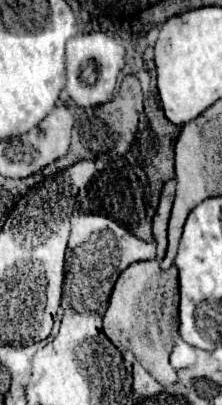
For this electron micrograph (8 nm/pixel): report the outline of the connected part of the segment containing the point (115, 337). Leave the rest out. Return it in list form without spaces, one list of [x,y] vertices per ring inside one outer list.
[[[174,179],[164,184],[160,204],[152,222],[152,232],[156,240],[156,258],[134,262],[118,276],[108,302],[108,310],[104,314],[104,334],[108,336],[108,340],[120,352],[131,352],[132,366],[133,362],[140,362],[148,370],[148,374],[152,374],[156,382],[160,382],[162,386],[176,382],[176,370],[170,365],[169,355],[179,339],[178,270],[175,266],[168,270],[160,268],[160,260],[166,253],[166,226],[168,226],[168,218],[175,198],[175,189]]]

